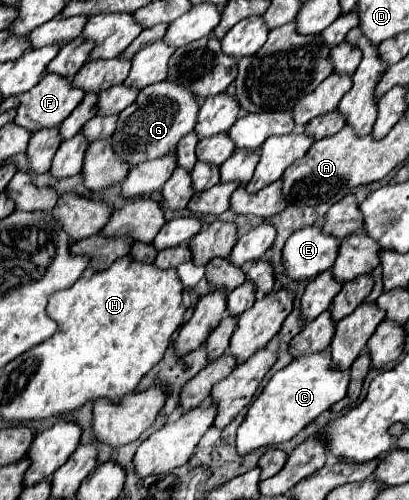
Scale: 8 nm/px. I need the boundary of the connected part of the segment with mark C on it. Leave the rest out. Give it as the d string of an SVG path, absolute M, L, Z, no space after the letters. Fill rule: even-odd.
M325 352L325 356L313 354L295 358L291 364L271 376L263 392L249 406L245 420L237 430L237 454L245 456L253 450L291 440L321 412L329 410L335 402L339 402L347 392L347 384L349 372L331 370L329 352Z

